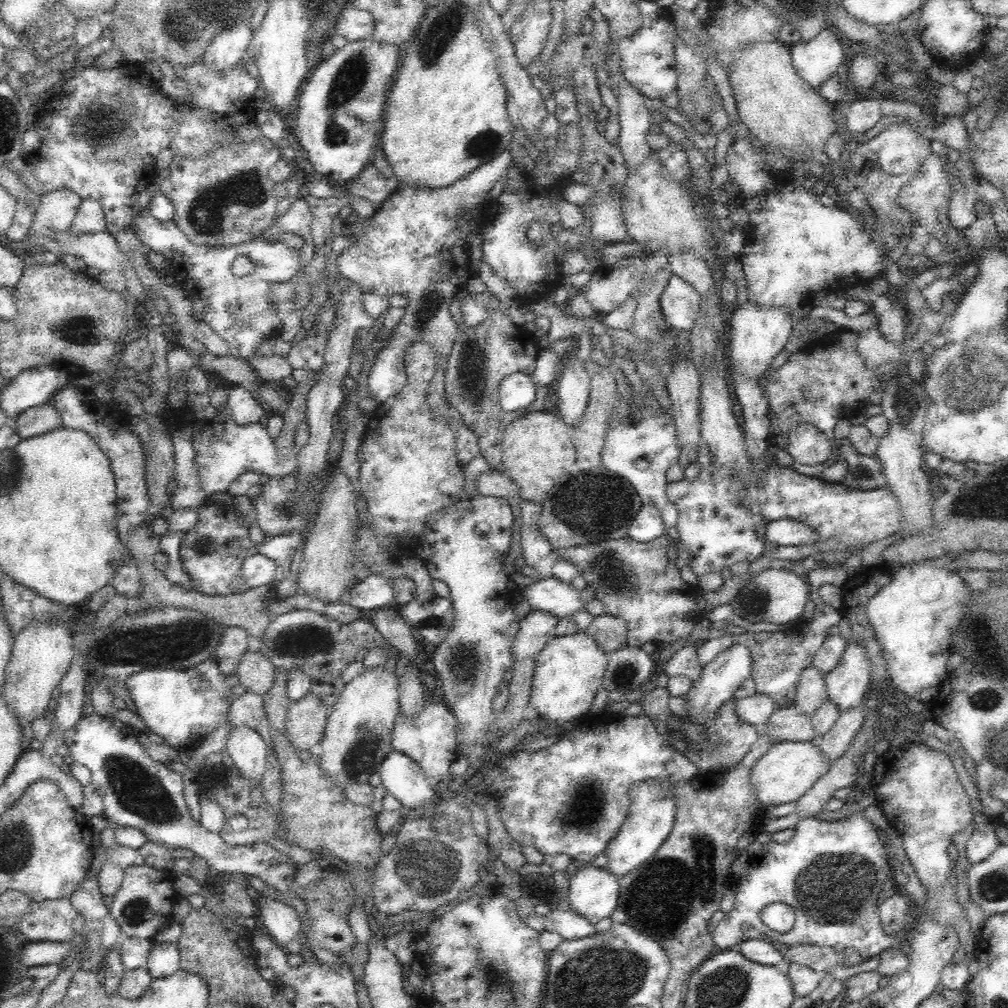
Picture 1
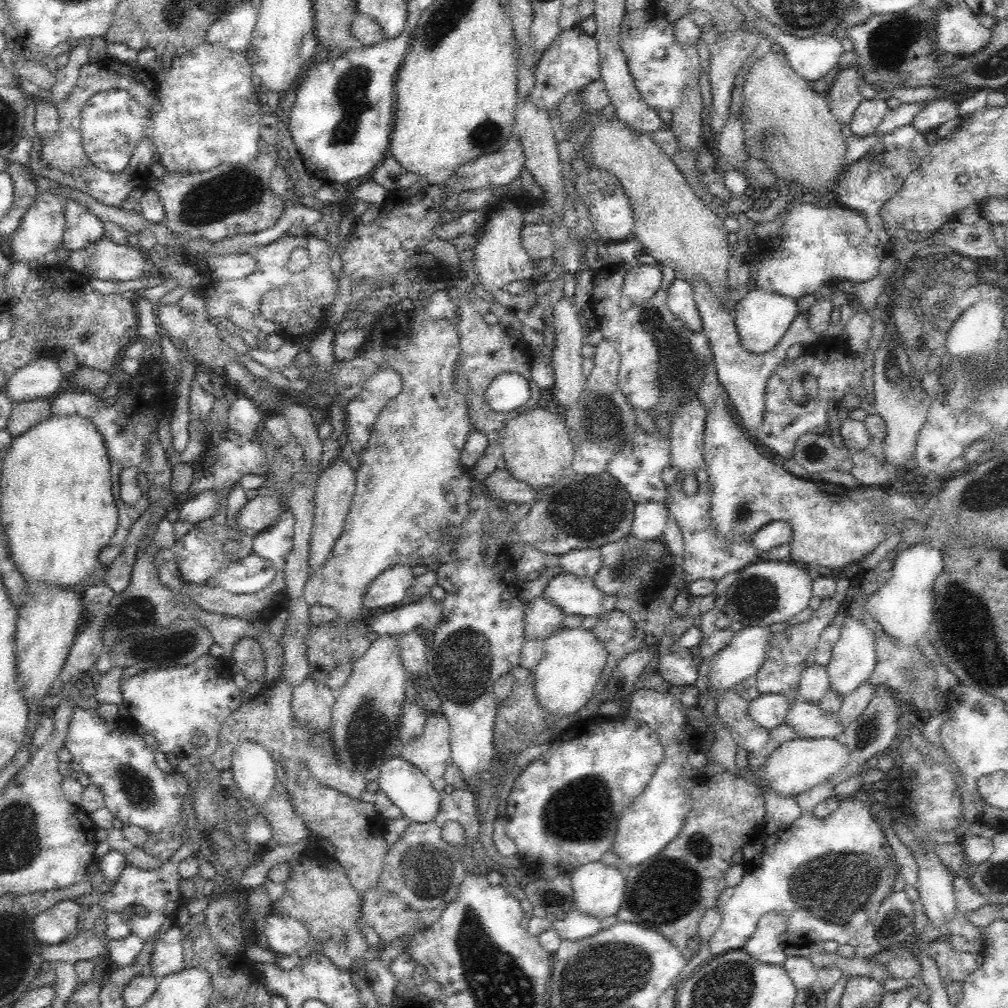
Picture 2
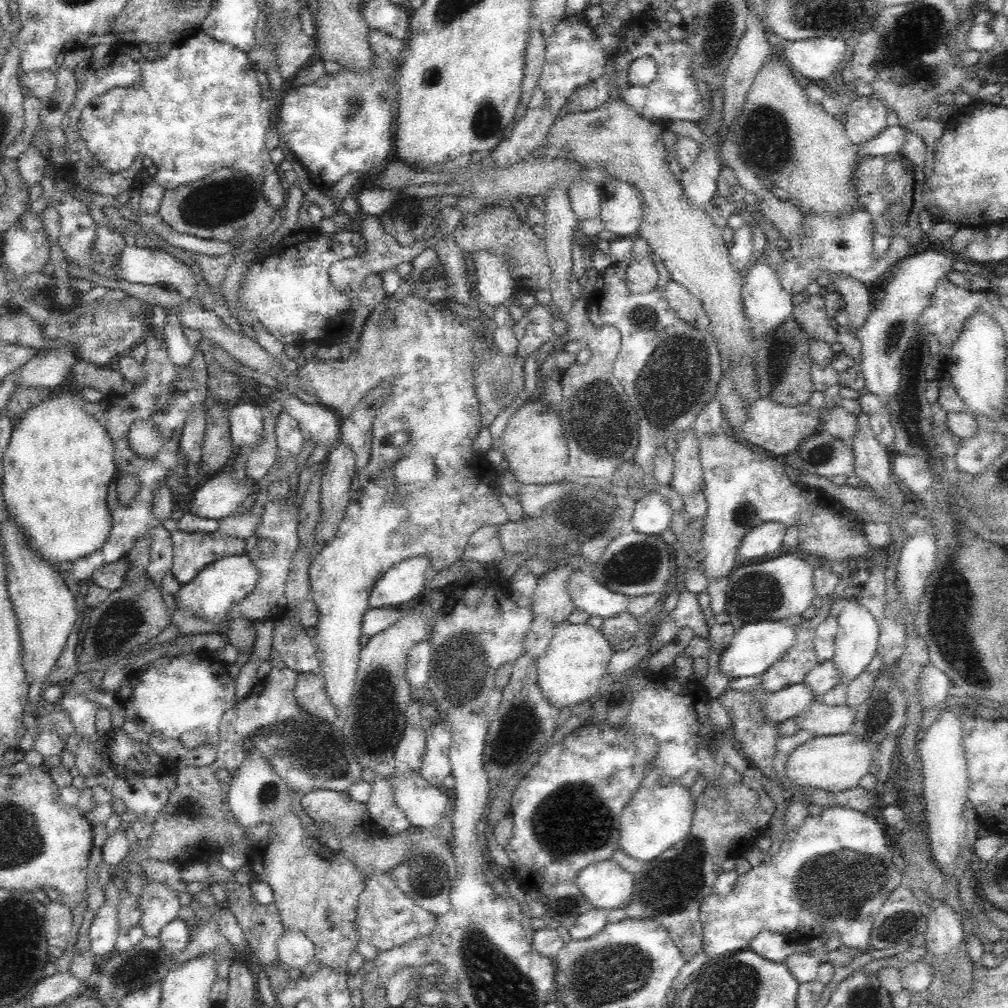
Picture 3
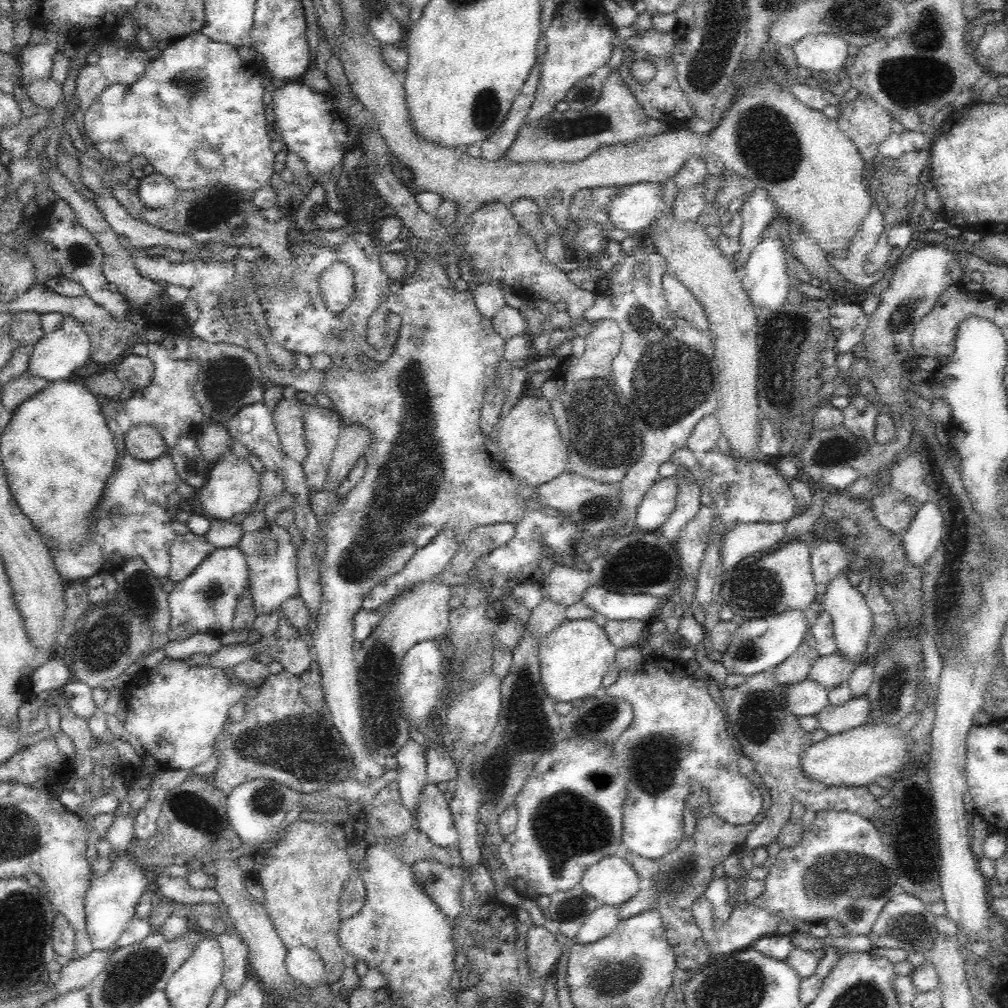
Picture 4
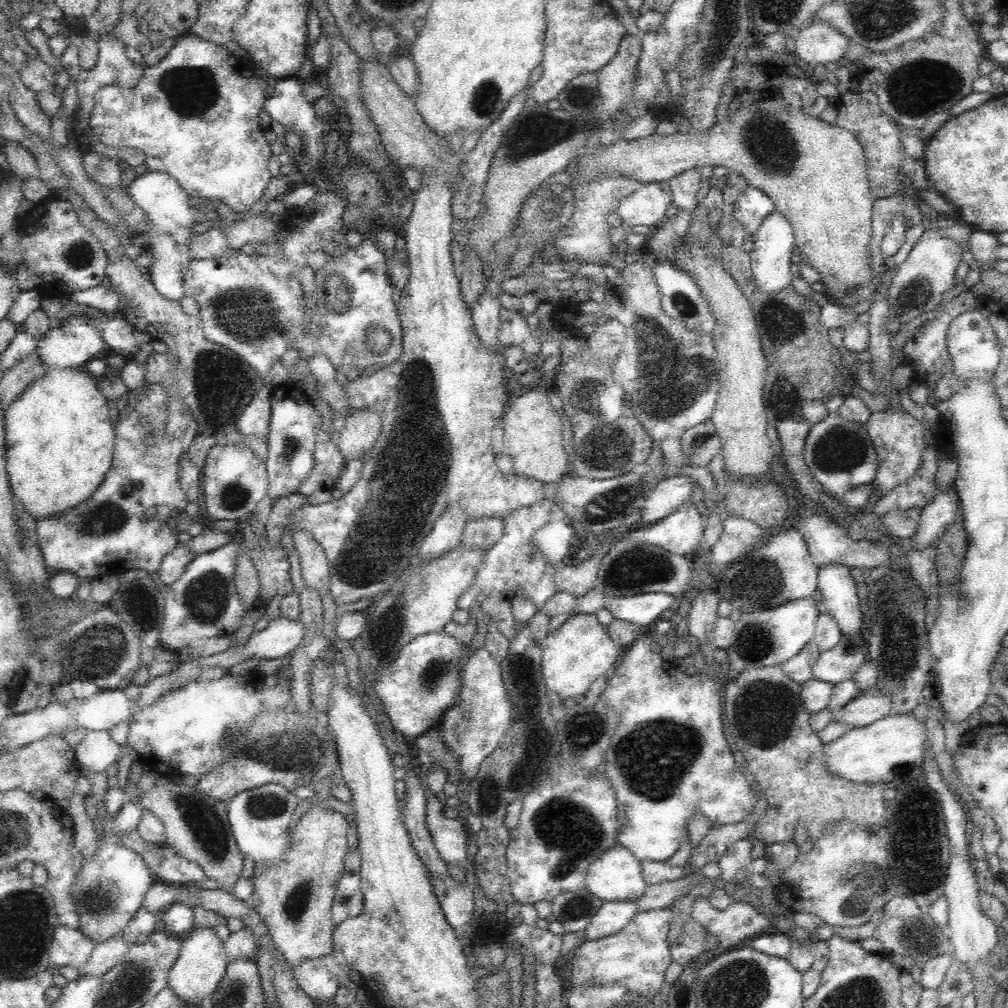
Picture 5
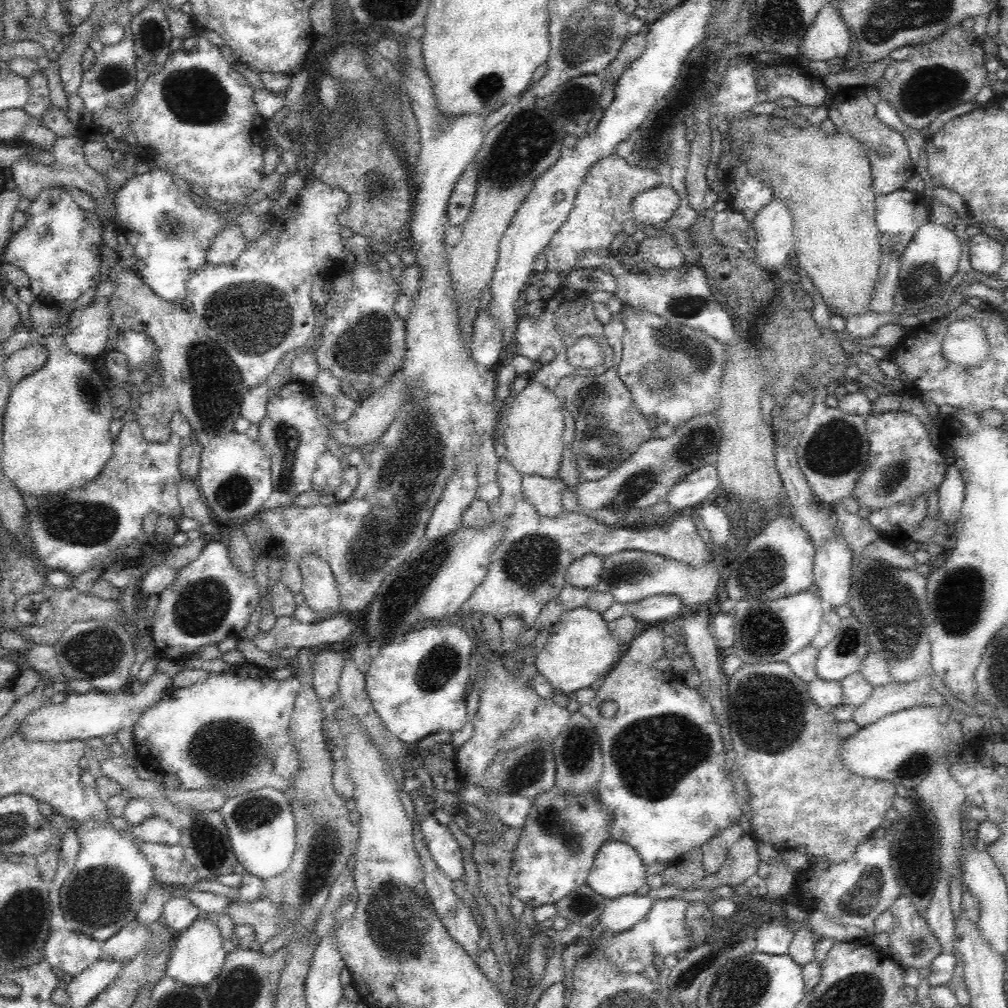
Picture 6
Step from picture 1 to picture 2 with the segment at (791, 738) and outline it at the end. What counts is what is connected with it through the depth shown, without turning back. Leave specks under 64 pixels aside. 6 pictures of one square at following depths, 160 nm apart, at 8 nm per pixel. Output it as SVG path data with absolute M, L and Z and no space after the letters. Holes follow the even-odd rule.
M799 697L791 700L784 722L796 737L805 739L836 739L845 729L836 714L826 715L819 704L802 701Z

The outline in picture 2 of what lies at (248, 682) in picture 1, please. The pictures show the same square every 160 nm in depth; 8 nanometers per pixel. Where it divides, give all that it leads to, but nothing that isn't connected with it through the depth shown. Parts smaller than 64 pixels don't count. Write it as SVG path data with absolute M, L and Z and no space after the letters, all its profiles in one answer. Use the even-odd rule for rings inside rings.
M241 638L232 649L231 663L249 681L262 679L266 660L261 644L254 638Z

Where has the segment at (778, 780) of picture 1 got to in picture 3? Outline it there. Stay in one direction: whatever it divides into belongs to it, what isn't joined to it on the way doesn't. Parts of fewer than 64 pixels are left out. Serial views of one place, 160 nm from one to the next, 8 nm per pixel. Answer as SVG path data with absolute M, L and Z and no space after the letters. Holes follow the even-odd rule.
M856 735L816 736L804 744L799 744L790 752L785 762L784 775L795 786L820 789L831 793L847 791L859 784L860 778L875 764L876 752L866 741Z

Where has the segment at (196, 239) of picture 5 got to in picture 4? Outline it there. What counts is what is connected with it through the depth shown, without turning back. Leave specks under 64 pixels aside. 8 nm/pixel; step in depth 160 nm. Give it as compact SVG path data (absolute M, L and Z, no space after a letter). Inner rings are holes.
M110 188L103 194L97 207L112 230L117 235L126 236L132 247L147 249L152 246L166 246L176 251L185 251L196 244L188 235L162 230L130 216Z

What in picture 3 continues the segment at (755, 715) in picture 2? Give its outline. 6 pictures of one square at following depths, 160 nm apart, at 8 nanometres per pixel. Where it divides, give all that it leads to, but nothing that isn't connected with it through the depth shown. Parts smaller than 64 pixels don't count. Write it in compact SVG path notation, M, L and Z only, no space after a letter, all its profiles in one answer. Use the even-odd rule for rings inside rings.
M803 682L791 684L790 687L781 688L779 691L763 694L762 709L766 719L772 720L772 723L778 726L808 708L808 704L815 699L812 690Z

